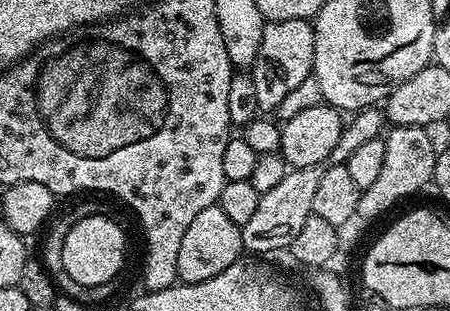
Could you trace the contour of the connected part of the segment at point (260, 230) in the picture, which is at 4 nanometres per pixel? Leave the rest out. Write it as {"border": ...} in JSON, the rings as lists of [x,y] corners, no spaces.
{"border":[[[335,147],[326,160],[318,165],[289,170],[273,189],[261,194],[253,216],[241,226],[241,246],[254,255],[289,248],[294,237],[298,237],[299,230],[312,215],[315,190],[318,189],[318,184],[326,169],[343,165],[340,155],[336,155]]]}

